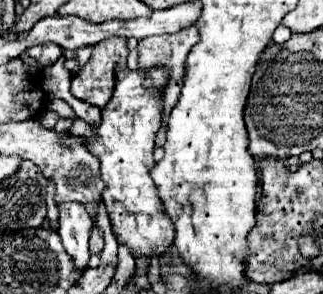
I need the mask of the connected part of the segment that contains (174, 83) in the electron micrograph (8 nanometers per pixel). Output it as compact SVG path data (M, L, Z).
M185 27L177 33L159 35L159 37L147 37L139 41L139 67L147 69L153 65L165 65L171 71L171 81L167 83L163 97L165 97L165 111L163 111L163 127L159 135L155 137L157 145L165 143L165 121L175 107L175 99L179 97L179 75L183 75L183 59L187 57L187 51L195 45L195 27Z

